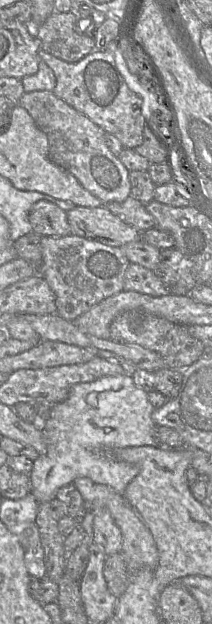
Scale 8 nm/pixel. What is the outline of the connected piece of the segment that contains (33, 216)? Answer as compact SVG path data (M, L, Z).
M47 200L36 202L28 213L32 231L41 236L63 237L71 234L67 212Z

